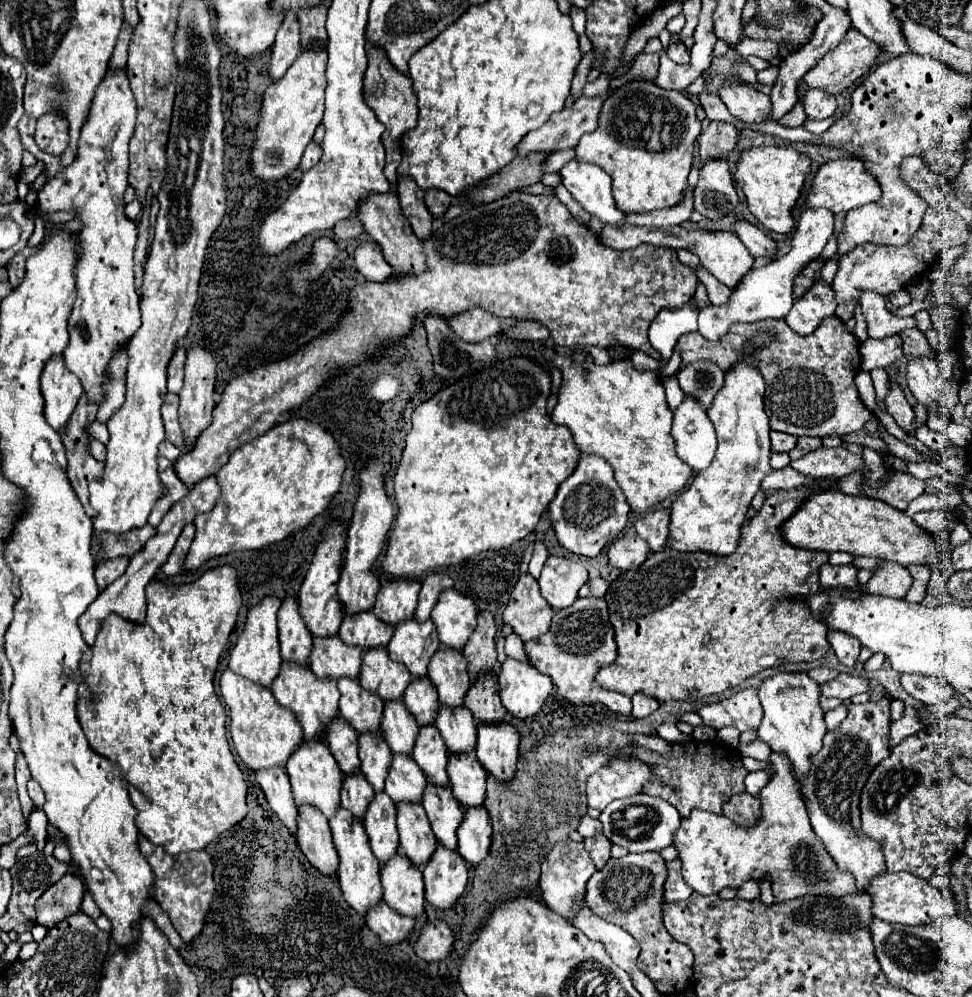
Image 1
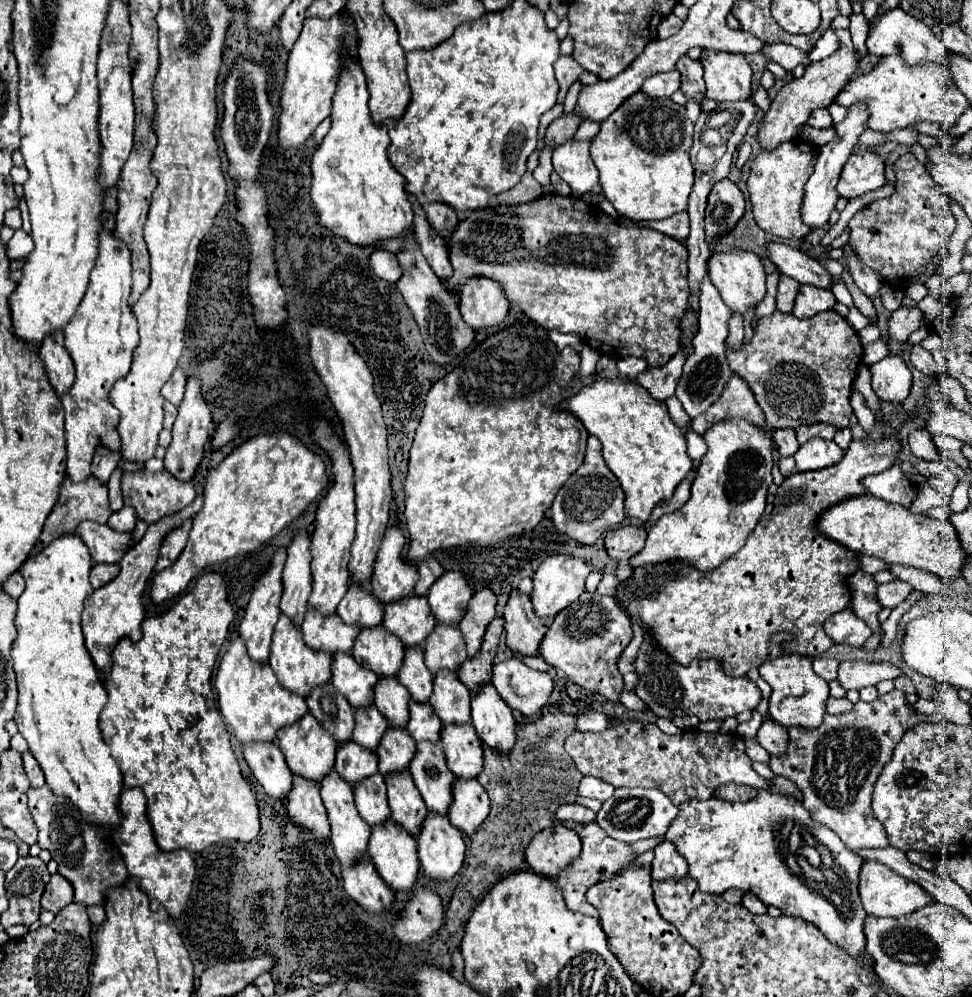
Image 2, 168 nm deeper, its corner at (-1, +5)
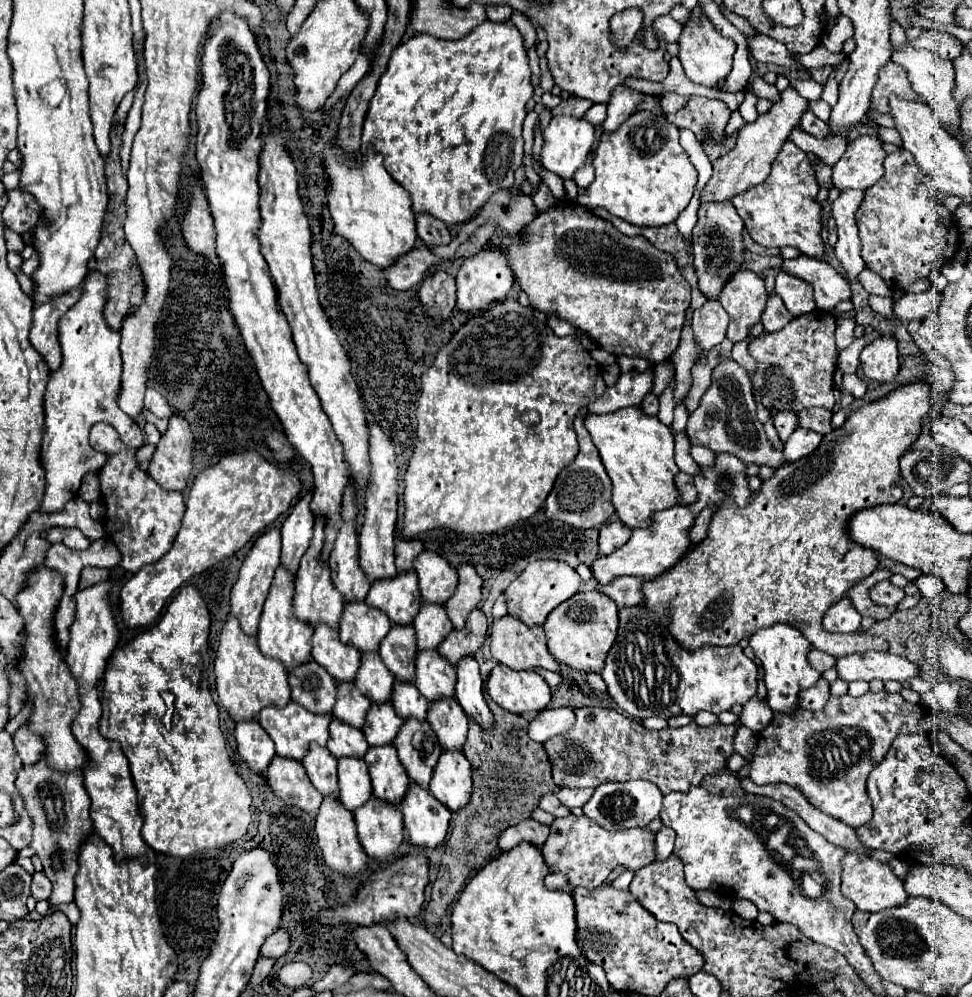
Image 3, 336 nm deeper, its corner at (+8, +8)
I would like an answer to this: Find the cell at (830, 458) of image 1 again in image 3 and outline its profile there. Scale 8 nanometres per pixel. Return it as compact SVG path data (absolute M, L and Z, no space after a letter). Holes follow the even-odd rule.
M797 428L789 440L783 444L783 454L787 458L787 462L795 462L805 458L807 454L811 454L821 442L821 436L807 430L807 428Z

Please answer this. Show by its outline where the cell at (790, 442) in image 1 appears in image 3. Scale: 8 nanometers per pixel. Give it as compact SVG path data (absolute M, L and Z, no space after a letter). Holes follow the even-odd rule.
M783 410L783 412L779 412L777 418L775 418L775 428L777 428L777 432L779 432L781 442L785 442L797 426L799 426L799 416L797 416L797 412L793 412L793 410Z

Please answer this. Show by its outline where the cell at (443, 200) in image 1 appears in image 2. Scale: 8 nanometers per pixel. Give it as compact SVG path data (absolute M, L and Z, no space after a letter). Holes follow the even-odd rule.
M432 201L432 203L424 205L424 211L428 215L428 223L432 223L434 229L442 237L450 237L452 229L456 229L456 225L458 225L456 211L450 205L444 205L440 201Z

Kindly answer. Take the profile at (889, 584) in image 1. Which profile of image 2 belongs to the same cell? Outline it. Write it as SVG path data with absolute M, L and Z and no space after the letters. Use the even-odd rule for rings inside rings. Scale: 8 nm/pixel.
M900 579L878 585L878 601L884 607L896 607L912 593L912 587Z

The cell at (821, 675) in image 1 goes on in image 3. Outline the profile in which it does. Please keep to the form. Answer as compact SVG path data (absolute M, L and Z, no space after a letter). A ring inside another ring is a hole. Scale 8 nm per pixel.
M811 650L809 652L809 664L817 670L817 672L825 672L827 668L831 668L831 666L835 666L835 656L831 656L831 654L827 654L827 652L821 652L821 650Z

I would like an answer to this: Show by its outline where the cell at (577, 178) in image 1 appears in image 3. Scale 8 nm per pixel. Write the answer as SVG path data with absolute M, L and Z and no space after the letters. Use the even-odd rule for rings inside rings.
M553 116L543 130L543 166L561 178L573 178L593 144L593 124L575 116Z

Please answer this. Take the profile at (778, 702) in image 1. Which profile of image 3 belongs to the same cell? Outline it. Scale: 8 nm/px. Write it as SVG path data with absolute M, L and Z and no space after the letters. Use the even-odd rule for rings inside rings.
M775 624L775 626L767 626L755 632L749 638L749 646L763 664L769 706L775 712L793 712L799 706L799 692L809 686L815 686L815 682L821 678L821 674L815 668L811 668L807 662L807 652L811 650L811 644L793 626Z

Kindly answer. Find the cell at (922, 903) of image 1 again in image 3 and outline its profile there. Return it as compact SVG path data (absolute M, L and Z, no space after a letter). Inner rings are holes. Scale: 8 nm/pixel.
M847 852L841 860L841 894L849 898L857 910L863 912L881 912L885 908L893 908L903 904L905 898L909 898L903 890L903 882L893 874L893 870L887 864L881 864L877 860L871 860L869 856L863 854L853 854Z

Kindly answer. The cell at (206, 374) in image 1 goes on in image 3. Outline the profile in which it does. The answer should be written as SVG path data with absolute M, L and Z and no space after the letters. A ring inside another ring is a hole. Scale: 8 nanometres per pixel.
M181 416L169 418L169 428L161 436L157 450L149 464L149 476L159 482L163 490L183 492L193 468L193 434Z

